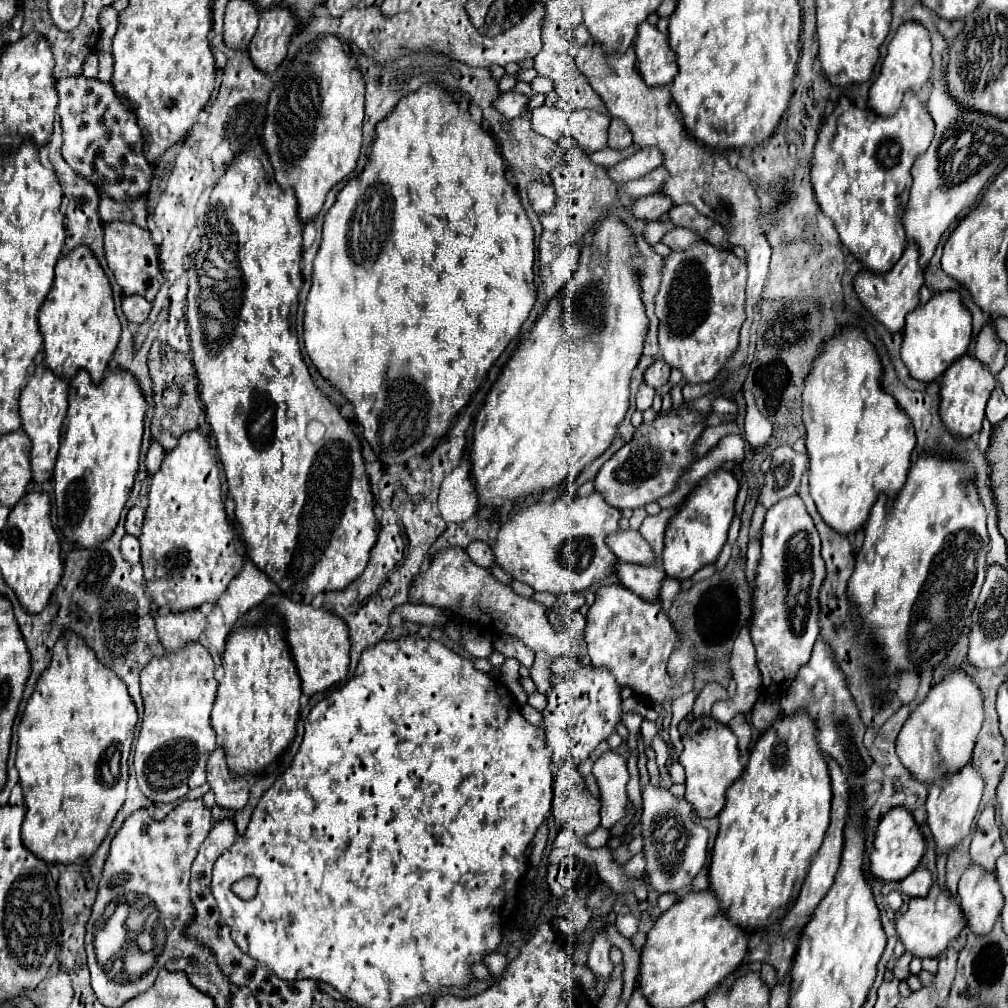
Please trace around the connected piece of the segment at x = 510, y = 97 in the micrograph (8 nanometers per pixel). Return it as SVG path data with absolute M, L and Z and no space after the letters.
M503 92L497 102L495 102L495 108L509 120L513 118L521 118L523 112L527 114L529 110L529 96L525 94L517 94L517 92Z

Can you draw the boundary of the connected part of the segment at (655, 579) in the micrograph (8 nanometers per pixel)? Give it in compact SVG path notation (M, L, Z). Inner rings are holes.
M623 562L617 564L615 574L619 576L621 584L651 604L661 604L659 592L663 584L663 570L643 570L643 566L623 566Z

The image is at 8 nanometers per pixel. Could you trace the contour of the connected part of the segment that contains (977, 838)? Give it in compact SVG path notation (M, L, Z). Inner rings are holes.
M985 806L979 814L977 828L971 838L971 860L973 864L981 864L983 869L994 872L996 861L1005 852L1001 842L1001 830L995 822L995 810Z

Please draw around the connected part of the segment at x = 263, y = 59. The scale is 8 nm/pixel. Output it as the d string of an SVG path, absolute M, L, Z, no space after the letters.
M269 6L259 12L259 28L249 44L249 56L261 72L273 72L287 56L287 44L297 22L289 8Z

